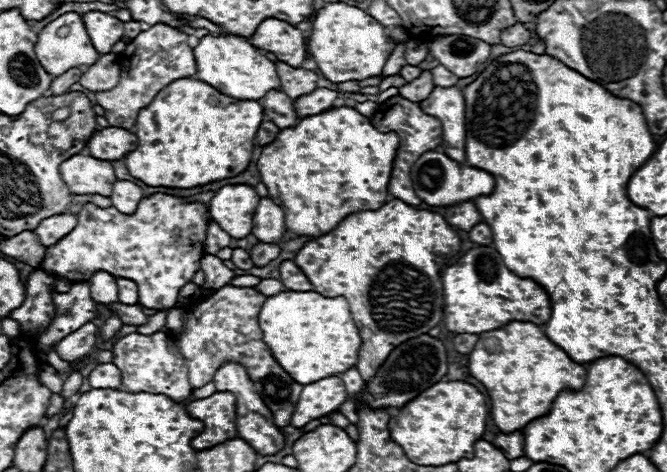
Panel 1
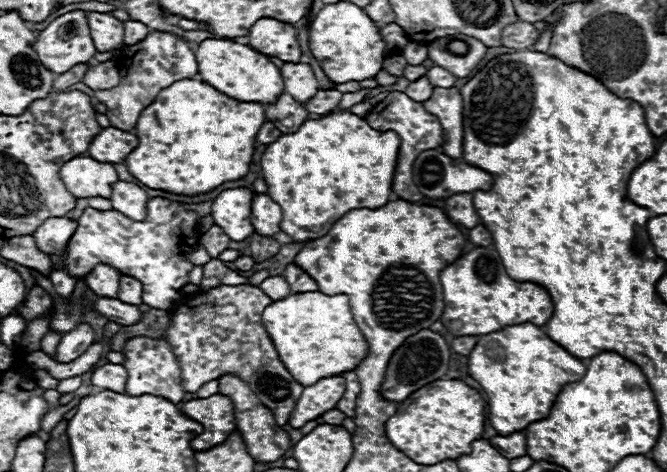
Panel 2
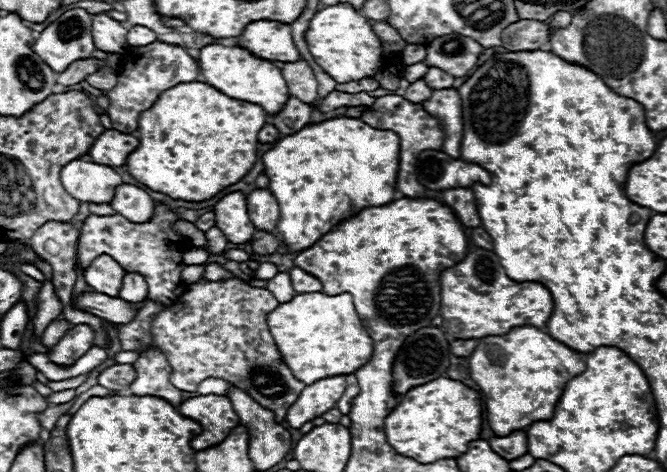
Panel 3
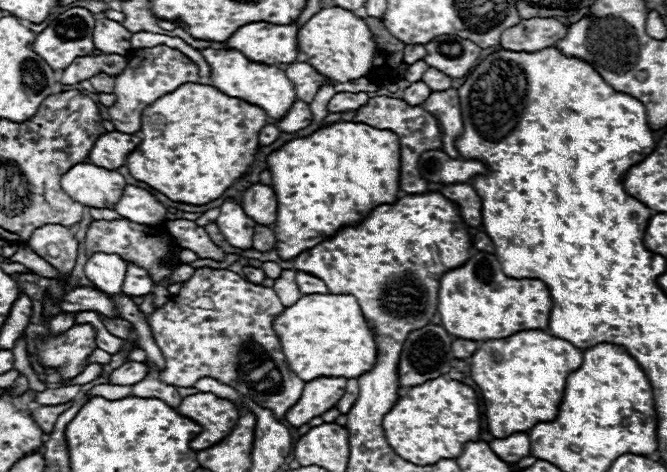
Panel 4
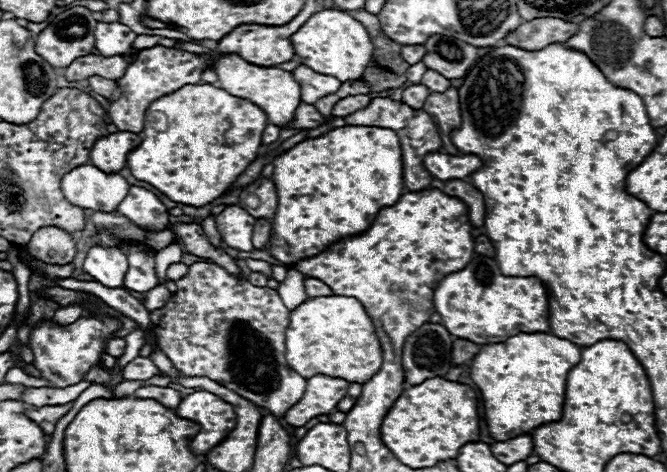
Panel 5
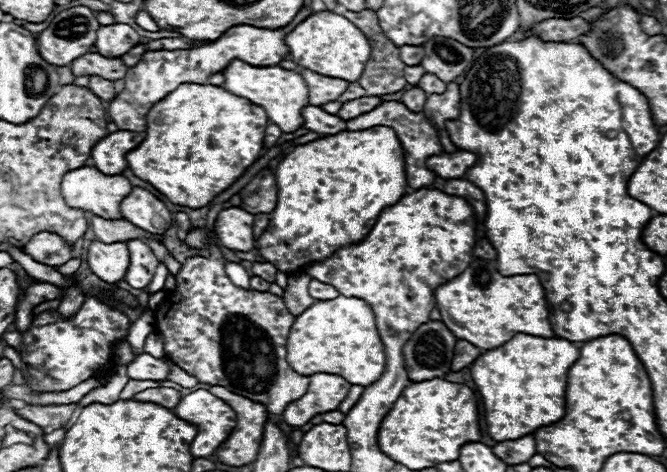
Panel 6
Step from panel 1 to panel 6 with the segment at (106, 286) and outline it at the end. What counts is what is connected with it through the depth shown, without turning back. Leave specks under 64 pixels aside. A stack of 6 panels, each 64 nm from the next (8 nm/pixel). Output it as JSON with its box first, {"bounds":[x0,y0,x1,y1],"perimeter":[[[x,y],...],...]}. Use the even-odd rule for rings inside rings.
{"bounds":[86,242,130,284],"perimeter":[[[92,242],[88,256],[86,256],[88,268],[104,282],[116,284],[124,278],[128,264],[130,264],[130,254],[126,248],[126,242],[114,242],[114,244],[104,244],[104,242]]]}

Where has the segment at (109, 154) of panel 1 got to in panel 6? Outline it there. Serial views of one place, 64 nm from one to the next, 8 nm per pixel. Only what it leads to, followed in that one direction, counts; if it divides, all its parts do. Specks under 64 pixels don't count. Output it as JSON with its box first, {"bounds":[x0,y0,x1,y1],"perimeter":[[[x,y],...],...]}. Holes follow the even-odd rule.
{"bounds":[92,130,144,174],"perimeter":[[[118,130],[114,134],[108,134],[106,138],[98,140],[92,148],[92,160],[94,166],[104,174],[122,174],[126,164],[126,154],[134,150],[144,140],[142,132],[128,132]]]}

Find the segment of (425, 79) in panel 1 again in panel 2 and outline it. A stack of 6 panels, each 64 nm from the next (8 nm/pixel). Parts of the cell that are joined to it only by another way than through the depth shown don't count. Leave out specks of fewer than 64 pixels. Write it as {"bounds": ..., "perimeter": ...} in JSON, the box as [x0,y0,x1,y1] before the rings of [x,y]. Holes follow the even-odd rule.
{"bounds":[404,76,434,102],"perimeter":[[[422,76],[420,80],[410,82],[410,84],[408,84],[408,88],[404,90],[404,94],[406,94],[410,100],[414,100],[414,102],[424,102],[424,100],[428,100],[428,98],[430,98],[432,88],[434,88],[434,86],[430,84],[430,80],[428,80],[426,76]]]}

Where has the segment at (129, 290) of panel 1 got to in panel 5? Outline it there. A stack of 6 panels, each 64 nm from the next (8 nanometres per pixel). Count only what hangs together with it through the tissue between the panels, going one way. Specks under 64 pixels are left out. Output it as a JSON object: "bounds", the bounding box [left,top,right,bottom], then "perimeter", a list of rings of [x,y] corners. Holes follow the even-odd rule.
{"bounds":[124,246,158,292],"perimeter":[[[132,246],[128,252],[128,272],[124,288],[134,292],[148,292],[158,284],[154,272],[154,252],[146,246]]]}

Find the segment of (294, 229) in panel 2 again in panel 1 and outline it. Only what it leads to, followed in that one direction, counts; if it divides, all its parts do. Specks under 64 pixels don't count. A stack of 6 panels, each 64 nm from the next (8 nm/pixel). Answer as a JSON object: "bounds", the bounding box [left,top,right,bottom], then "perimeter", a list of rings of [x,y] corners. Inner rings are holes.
{"bounds":[256,106,400,238],"perimeter":[[[332,106],[332,108],[328,108],[328,110],[324,110],[324,112],[316,114],[316,116],[306,116],[306,118],[302,118],[294,128],[284,128],[270,146],[264,146],[264,150],[262,150],[262,154],[260,154],[258,162],[256,162],[256,168],[258,168],[258,172],[260,172],[262,182],[266,184],[268,192],[270,192],[270,200],[276,202],[276,204],[284,210],[286,228],[288,228],[290,232],[294,232],[296,236],[314,236],[314,238],[318,238],[318,236],[328,234],[330,230],[334,230],[346,216],[350,216],[350,214],[354,214],[354,212],[378,210],[378,208],[382,208],[382,206],[388,202],[388,198],[390,198],[390,196],[388,196],[388,176],[392,174],[392,160],[396,158],[398,142],[400,142],[400,140],[398,140],[396,132],[388,132],[388,134],[378,132],[378,130],[372,126],[370,118],[368,118],[368,116],[362,116],[358,110],[348,108],[348,106],[342,106],[342,108]]]}

